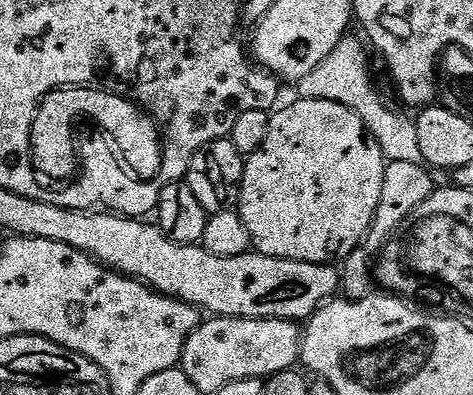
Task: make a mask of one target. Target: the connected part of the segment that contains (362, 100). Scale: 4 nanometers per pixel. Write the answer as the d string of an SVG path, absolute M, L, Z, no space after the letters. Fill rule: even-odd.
M347 36L328 52L328 57L313 72L308 72L304 80L296 84L297 93L303 98L328 100L356 112L366 131L380 144L382 154L387 162L404 160L407 164L423 164L420 152L420 140L416 137L416 121L413 117L405 118L397 114L392 107L386 106L384 99L378 95L374 80L370 76L370 64L366 60L367 47L357 42L353 36ZM366 49L366 50L365 50Z

